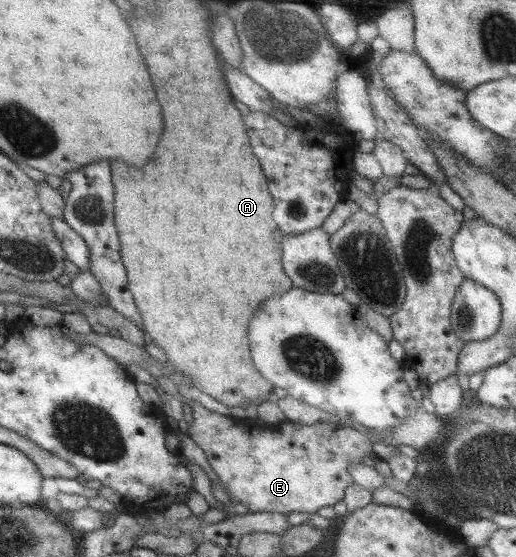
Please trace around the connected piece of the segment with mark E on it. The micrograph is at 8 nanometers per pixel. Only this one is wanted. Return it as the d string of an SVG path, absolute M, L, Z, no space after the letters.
M186 400L191 408L192 422L181 426L182 431L205 453L212 471L228 489L228 498L241 503L250 512L315 513L320 507L332 507L344 497L344 489L352 485L348 465L360 463L364 457L373 458L371 439L364 433L342 427L337 420L304 425L284 421L276 429L248 429L242 420L209 411L194 400Z

